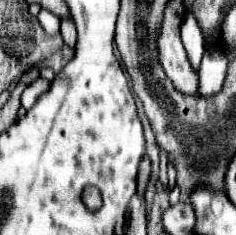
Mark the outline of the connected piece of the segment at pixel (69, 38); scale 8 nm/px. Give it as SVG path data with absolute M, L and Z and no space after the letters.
M62 19L60 33L62 33L62 39L64 39L64 43L68 47L74 47L76 45L76 27L74 27L74 23L70 19Z

